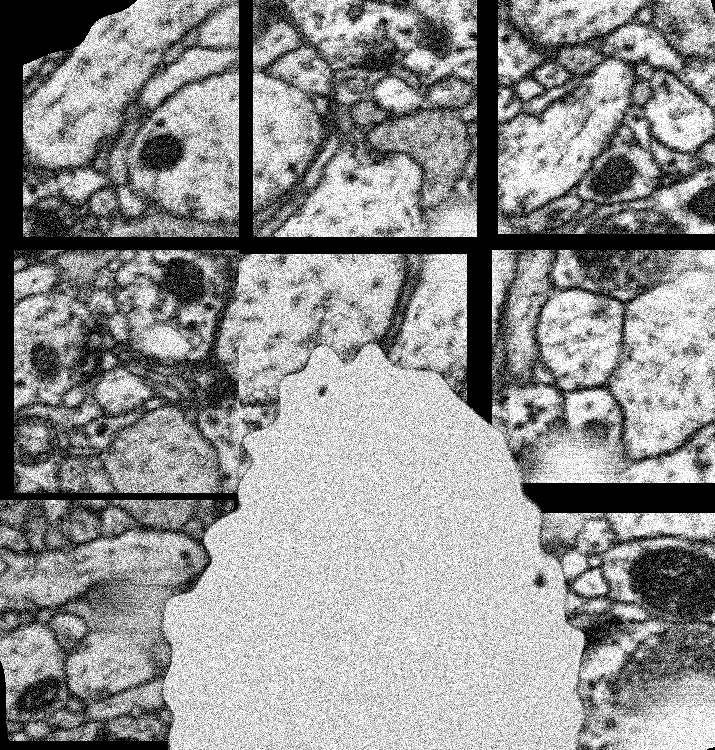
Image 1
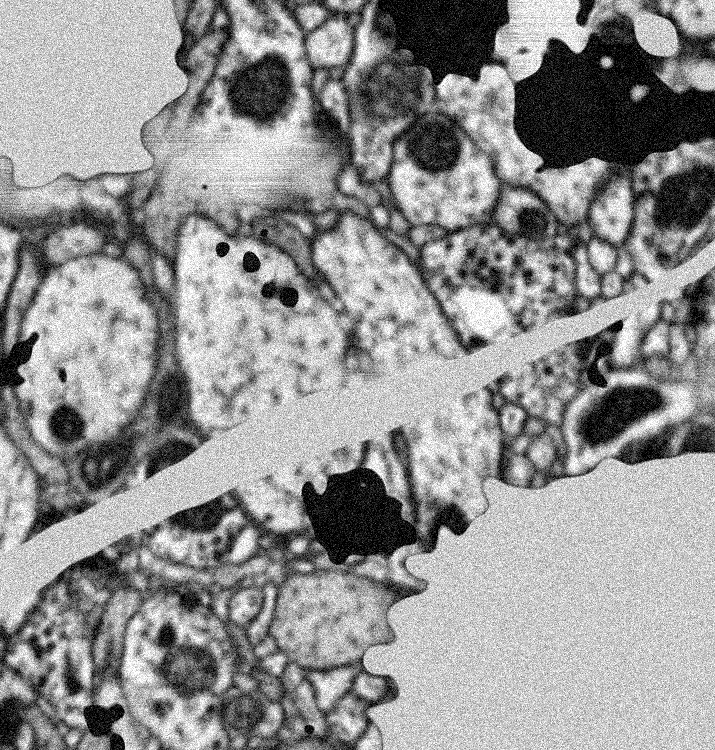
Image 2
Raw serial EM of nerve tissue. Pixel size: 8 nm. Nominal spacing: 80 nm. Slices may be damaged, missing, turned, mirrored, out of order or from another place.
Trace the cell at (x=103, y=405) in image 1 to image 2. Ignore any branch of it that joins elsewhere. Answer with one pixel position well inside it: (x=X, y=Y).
(x=244, y=607)

